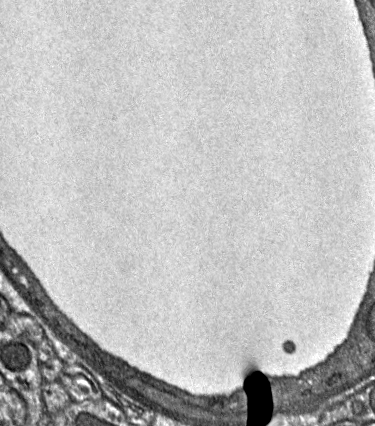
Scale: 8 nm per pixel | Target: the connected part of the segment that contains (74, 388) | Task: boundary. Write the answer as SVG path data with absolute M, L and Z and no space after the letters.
M64 363L58 382L62 384L74 402L82 403L104 398L96 379L78 365Z

